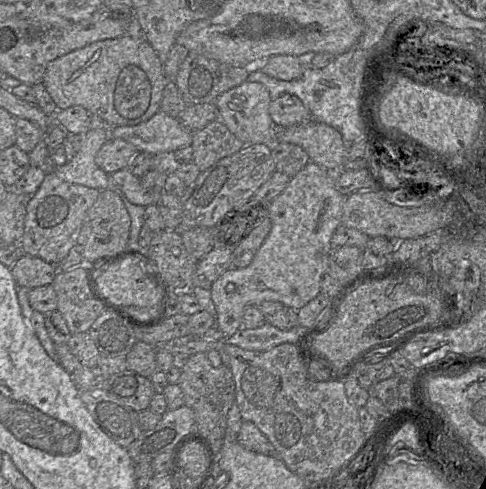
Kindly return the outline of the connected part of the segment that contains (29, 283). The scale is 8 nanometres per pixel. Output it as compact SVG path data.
M22 254L10 270L17 286L27 290L51 285L57 274L55 265L27 254Z

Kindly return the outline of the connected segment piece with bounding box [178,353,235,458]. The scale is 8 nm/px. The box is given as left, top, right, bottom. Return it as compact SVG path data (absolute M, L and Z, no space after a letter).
M206 353L189 355L181 368L178 385L183 393L184 405L195 414L195 430L209 441L218 458L217 453L224 443L228 412L235 403L235 383L229 366L213 367Z

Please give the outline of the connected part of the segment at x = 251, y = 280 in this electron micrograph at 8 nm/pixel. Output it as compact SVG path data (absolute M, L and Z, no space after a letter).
M312 161L291 177L283 192L268 204L271 229L252 262L245 268L230 267L211 286L216 328L222 337L229 338L241 328L242 314L248 305L276 301L297 311L321 292L331 239L342 223L345 197L336 189L334 175Z

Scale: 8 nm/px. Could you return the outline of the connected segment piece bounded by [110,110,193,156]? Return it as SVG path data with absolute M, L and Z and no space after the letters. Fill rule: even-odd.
M160 110L148 121L138 125L113 127L110 137L123 139L133 144L139 152L154 156L190 146L193 132L183 126L179 118Z

